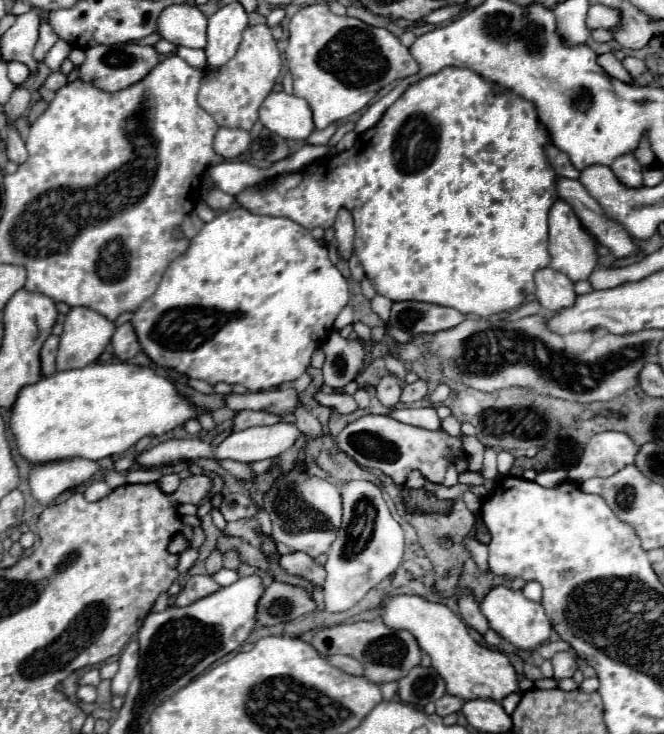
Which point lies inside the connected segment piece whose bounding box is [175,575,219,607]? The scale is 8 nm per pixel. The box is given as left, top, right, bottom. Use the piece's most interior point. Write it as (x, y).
(198, 586)

